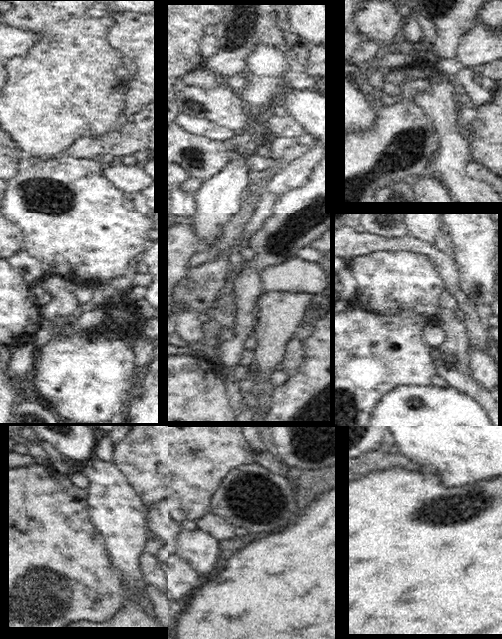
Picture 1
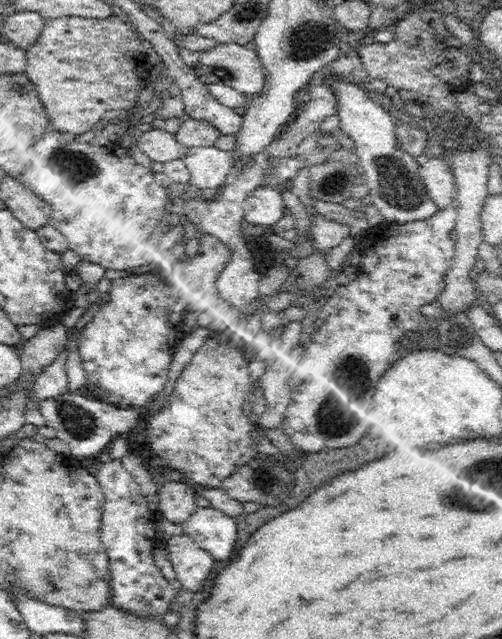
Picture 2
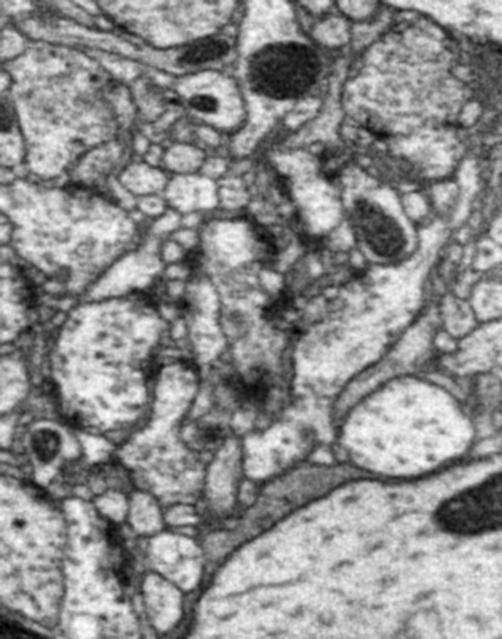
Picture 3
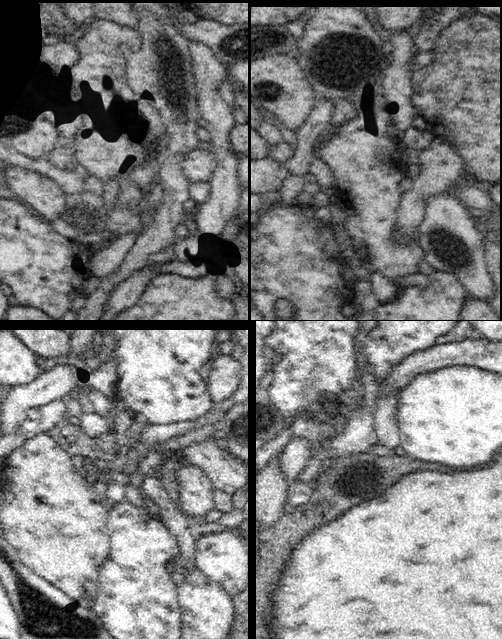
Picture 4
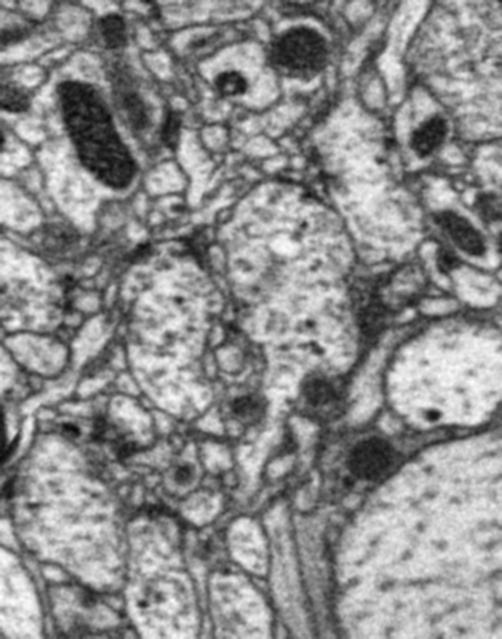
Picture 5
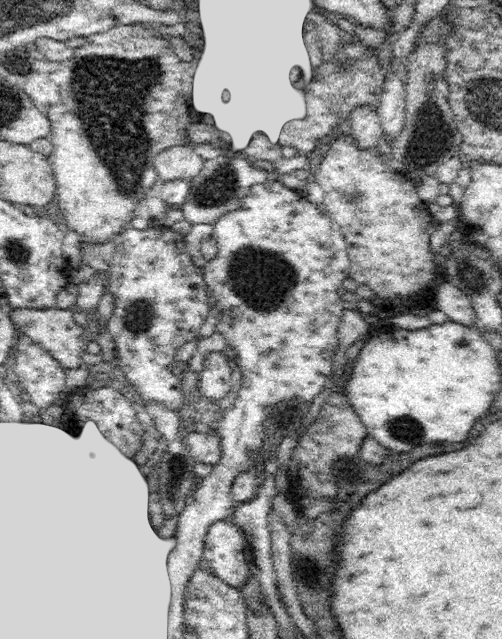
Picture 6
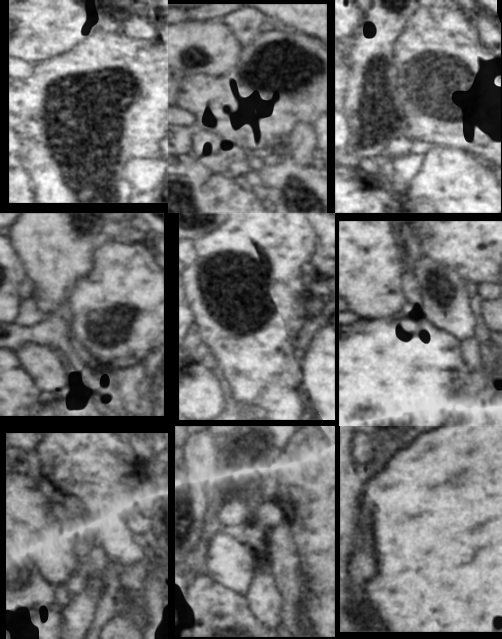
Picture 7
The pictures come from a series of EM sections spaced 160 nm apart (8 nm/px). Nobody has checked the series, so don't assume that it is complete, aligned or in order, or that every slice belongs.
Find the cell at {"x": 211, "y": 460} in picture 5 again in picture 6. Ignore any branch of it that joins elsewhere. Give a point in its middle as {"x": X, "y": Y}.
{"x": 204, "y": 448}

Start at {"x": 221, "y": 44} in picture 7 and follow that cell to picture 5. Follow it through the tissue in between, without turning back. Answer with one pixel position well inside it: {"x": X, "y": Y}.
{"x": 239, "y": 71}

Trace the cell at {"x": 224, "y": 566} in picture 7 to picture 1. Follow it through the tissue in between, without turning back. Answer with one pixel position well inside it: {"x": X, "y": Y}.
{"x": 201, "y": 550}

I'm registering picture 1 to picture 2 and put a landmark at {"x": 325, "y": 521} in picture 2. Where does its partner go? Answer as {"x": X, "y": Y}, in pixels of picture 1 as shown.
{"x": 315, "y": 540}

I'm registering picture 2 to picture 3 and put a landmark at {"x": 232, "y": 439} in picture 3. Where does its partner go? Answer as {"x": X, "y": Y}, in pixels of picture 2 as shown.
{"x": 271, "y": 416}

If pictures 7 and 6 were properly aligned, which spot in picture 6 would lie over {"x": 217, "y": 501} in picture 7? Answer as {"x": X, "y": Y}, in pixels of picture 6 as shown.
{"x": 217, "y": 489}

